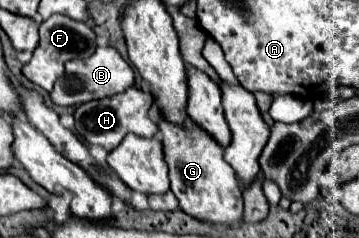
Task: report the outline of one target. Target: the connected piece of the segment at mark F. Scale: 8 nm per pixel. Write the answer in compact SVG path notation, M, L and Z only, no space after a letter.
M51 16L47 20L43 20L39 24L39 44L33 52L33 58L29 64L25 64L21 68L23 76L27 80L31 80L33 84L41 86L43 90L51 92L53 88L53 82L63 76L63 64L67 60L73 60L73 58L85 58L85 56L91 56L95 52L95 32L83 24L83 22L75 22L67 16Z

